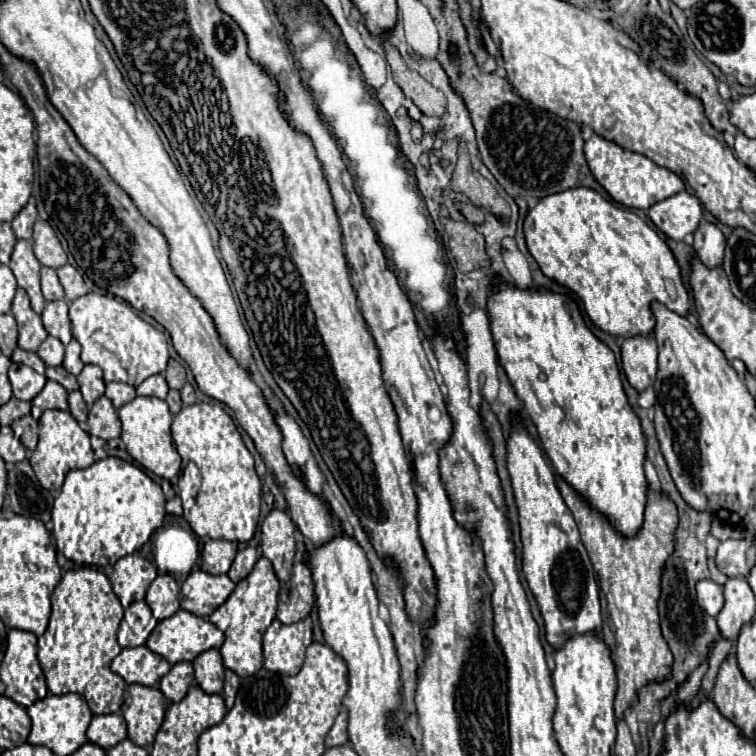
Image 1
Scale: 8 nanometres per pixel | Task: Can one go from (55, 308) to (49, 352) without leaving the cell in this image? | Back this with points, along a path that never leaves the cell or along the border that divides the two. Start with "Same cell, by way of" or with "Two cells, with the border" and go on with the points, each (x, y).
Two cells, with the border (48, 336), (56, 337), (65, 346)

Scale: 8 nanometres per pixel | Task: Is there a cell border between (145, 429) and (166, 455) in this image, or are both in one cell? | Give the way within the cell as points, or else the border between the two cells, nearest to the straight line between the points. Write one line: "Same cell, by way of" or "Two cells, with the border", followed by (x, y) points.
Same cell, by way of (160, 440)

